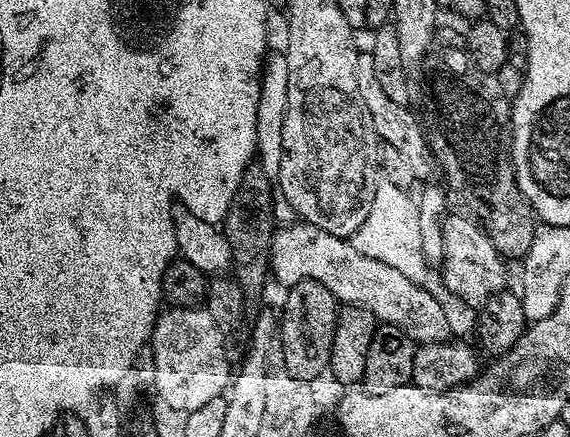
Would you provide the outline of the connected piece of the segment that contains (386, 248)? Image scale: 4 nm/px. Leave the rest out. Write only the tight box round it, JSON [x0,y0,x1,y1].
[354,180,430,286]

